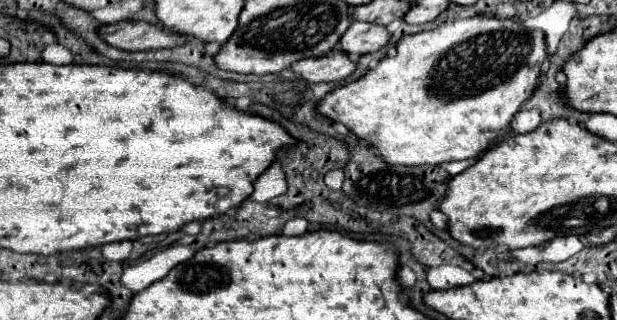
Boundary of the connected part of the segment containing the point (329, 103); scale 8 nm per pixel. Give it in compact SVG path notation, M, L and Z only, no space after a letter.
M467 17L467 19L457 19L453 23L445 23L445 25L439 25L431 31L421 31L421 33L415 33L415 35L405 35L397 41L397 53L393 57L383 57L373 69L367 71L365 77L357 79L357 81L351 81L349 85L343 85L343 87L337 87L333 89L331 93L327 93L319 103L317 103L317 111L333 121L333 123L343 123L359 141L367 143L371 149L377 149L379 155L389 163L389 165L439 165L439 163L445 163L445 161L459 161L459 159L471 159L471 157L477 157L481 155L489 143L493 143L493 139L499 139L499 137L505 137L509 133L509 123L513 119L513 115L519 111L519 107L531 97L531 93L535 91L537 87L537 81L541 77L541 67L543 67L543 61L547 57L547 43L545 43L545 33L541 33L539 29L531 31L531 29L525 29L521 23L515 23L513 19L493 19L493 17L487 17L487 19L481 19L481 17Z

